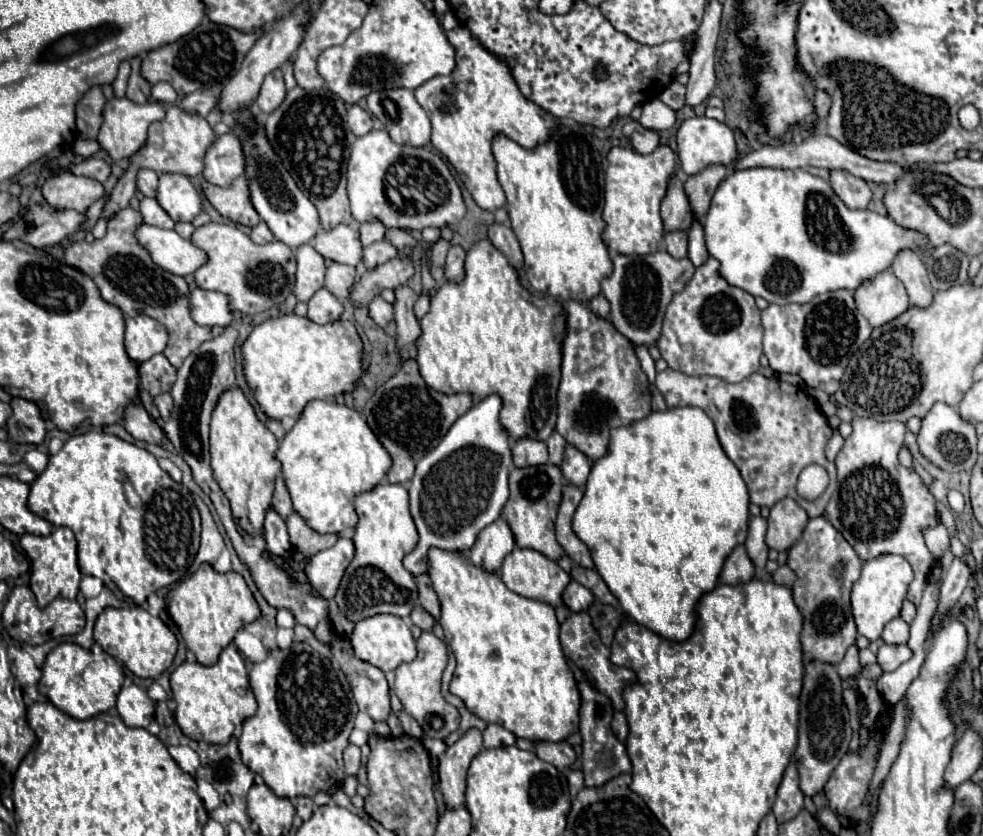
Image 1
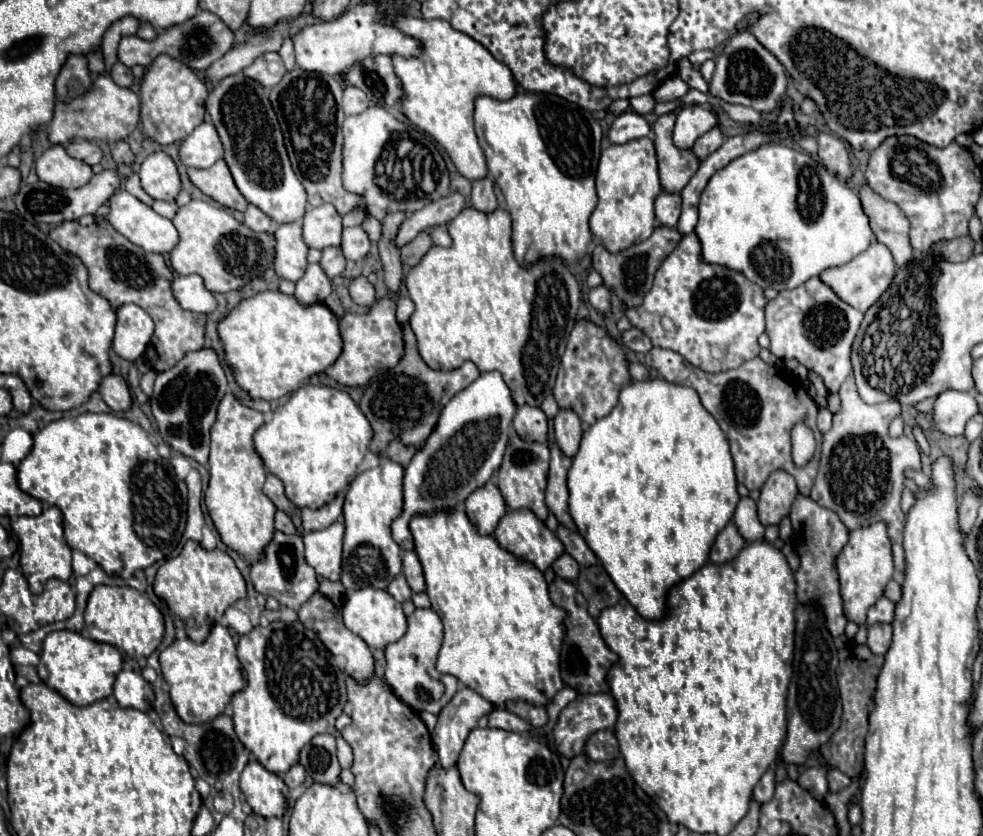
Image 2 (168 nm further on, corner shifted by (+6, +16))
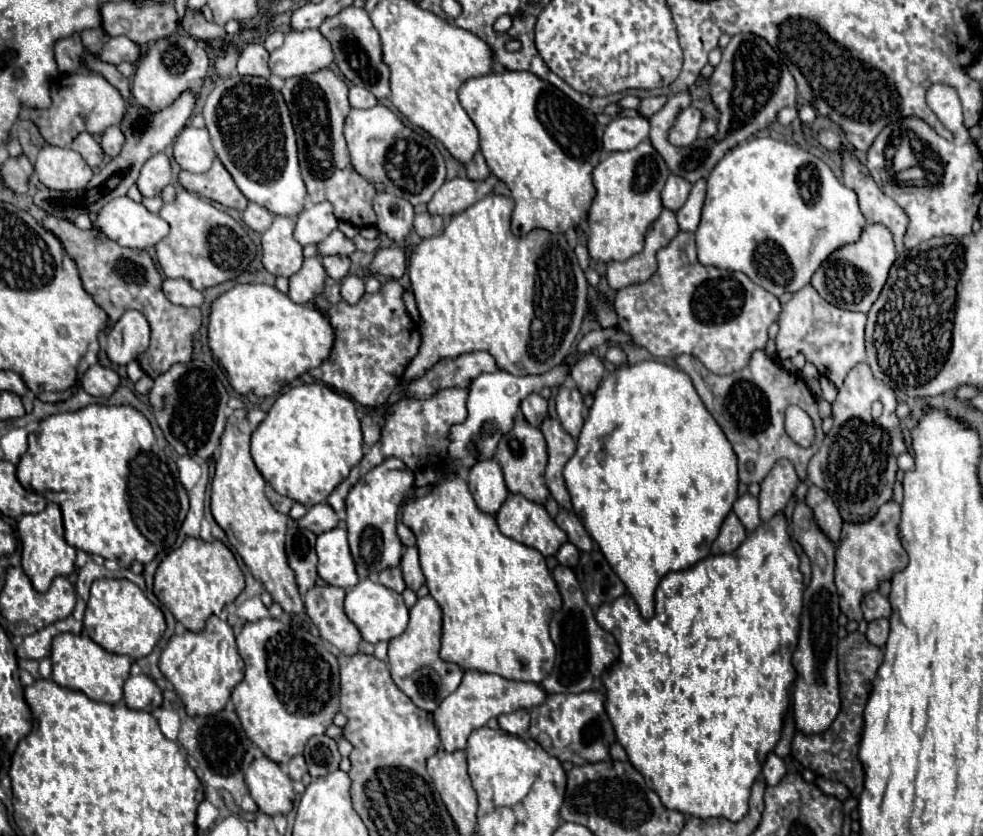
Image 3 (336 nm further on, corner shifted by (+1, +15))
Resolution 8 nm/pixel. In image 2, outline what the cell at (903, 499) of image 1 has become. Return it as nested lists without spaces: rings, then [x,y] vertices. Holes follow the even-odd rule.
[[[852,376],[842,384],[838,394],[842,398],[842,410],[834,414],[834,424],[824,434],[822,462],[810,498],[836,512],[848,530],[884,520],[884,524],[888,524],[888,536],[894,548],[896,572],[904,574],[904,512],[900,508],[900,498],[906,482],[906,470],[922,468],[918,444],[906,436],[896,440],[888,436],[890,422],[900,416],[900,404],[896,400],[874,406],[866,404],[858,396]]]

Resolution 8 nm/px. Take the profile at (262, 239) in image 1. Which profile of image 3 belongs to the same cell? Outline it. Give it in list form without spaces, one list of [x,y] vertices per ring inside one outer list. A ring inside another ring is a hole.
[[[249,203],[249,205],[245,207],[241,219],[243,219],[243,223],[245,223],[249,229],[253,229],[253,231],[257,231],[257,233],[263,233],[263,231],[271,225],[273,215],[271,215],[265,207],[261,207],[261,205],[257,205],[257,203]]]

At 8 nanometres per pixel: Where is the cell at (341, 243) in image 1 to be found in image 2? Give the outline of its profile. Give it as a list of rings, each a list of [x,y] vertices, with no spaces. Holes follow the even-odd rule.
[[[322,204],[318,208],[308,208],[304,214],[304,242],[310,248],[330,248],[340,246],[342,236],[342,216],[332,208],[332,204]]]

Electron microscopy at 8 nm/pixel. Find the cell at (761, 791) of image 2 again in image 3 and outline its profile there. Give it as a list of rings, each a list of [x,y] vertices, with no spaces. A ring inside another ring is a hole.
[[[771,753],[763,765],[763,777],[767,785],[777,785],[783,775],[785,775],[785,763],[775,753]]]

